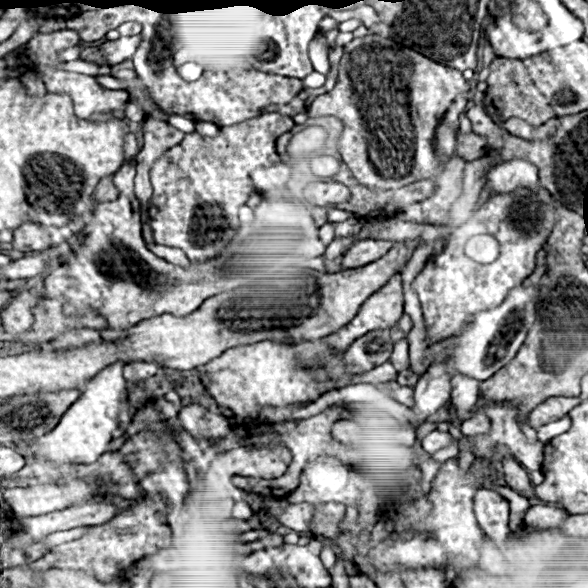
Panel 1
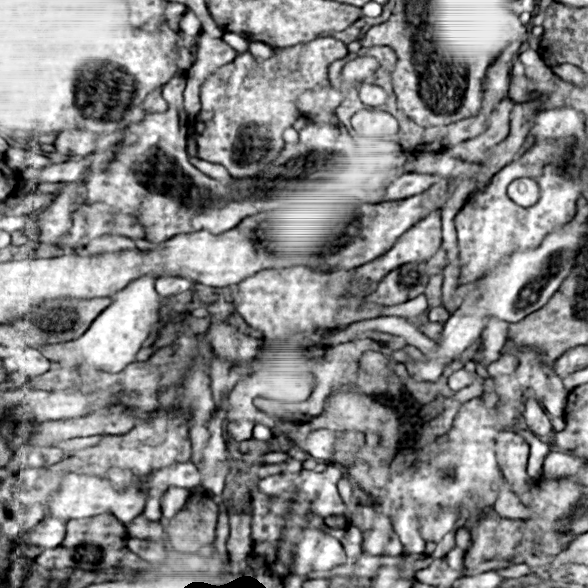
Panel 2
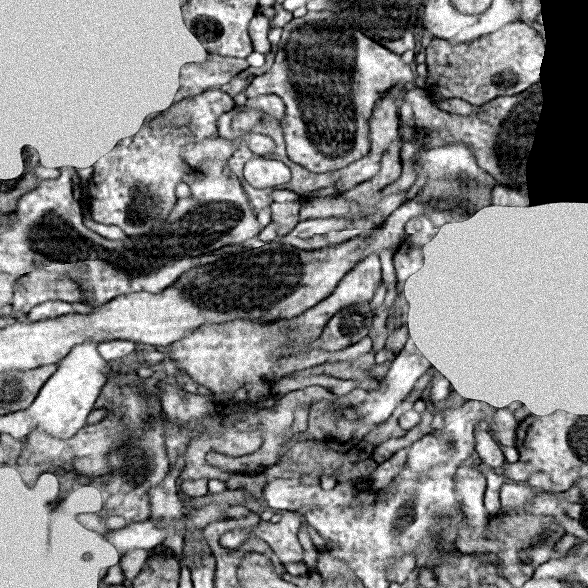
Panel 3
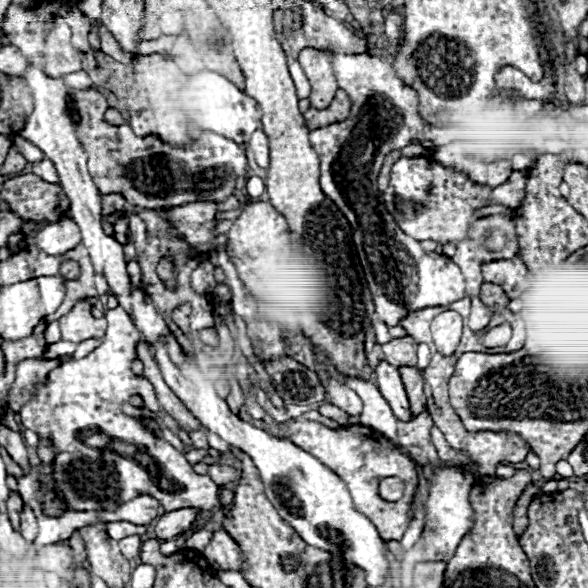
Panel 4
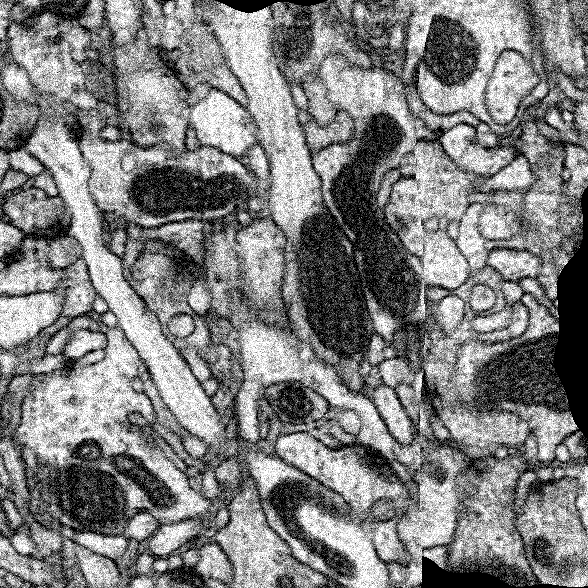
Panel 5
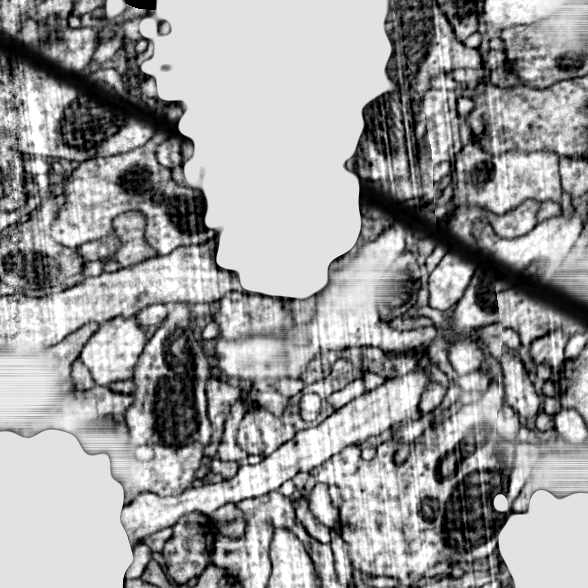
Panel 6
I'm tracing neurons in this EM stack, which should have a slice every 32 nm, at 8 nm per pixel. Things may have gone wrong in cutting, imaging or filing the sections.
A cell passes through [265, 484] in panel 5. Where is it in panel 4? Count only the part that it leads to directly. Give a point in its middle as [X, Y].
[315, 503]

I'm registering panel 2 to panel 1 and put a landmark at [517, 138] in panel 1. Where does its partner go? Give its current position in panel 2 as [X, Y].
[568, 84]

